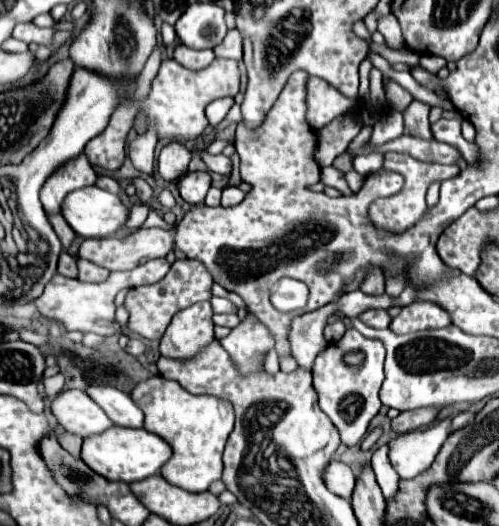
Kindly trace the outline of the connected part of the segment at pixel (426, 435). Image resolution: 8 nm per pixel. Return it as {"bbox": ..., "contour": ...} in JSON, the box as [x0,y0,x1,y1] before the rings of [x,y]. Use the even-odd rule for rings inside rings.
{"bbox":[389,417,451,479],"contour":[[[451,417],[435,423],[433,427],[427,427],[425,431],[399,435],[389,443],[389,459],[401,479],[413,479],[431,467],[443,441],[449,437],[449,429]]]}

